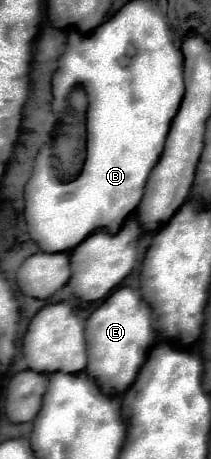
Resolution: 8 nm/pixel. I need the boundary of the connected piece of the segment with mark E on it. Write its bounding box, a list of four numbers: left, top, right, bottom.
[85,287,155,393]

